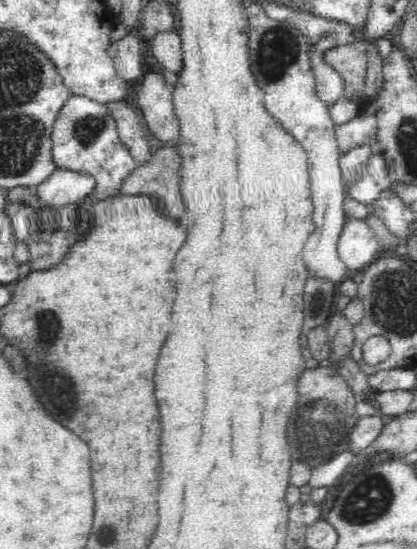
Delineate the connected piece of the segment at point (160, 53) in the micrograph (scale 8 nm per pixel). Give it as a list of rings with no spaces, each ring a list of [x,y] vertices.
[[[176,29],[156,33],[150,41],[149,51],[157,57],[163,69],[173,71],[176,75],[184,66],[181,38]]]

